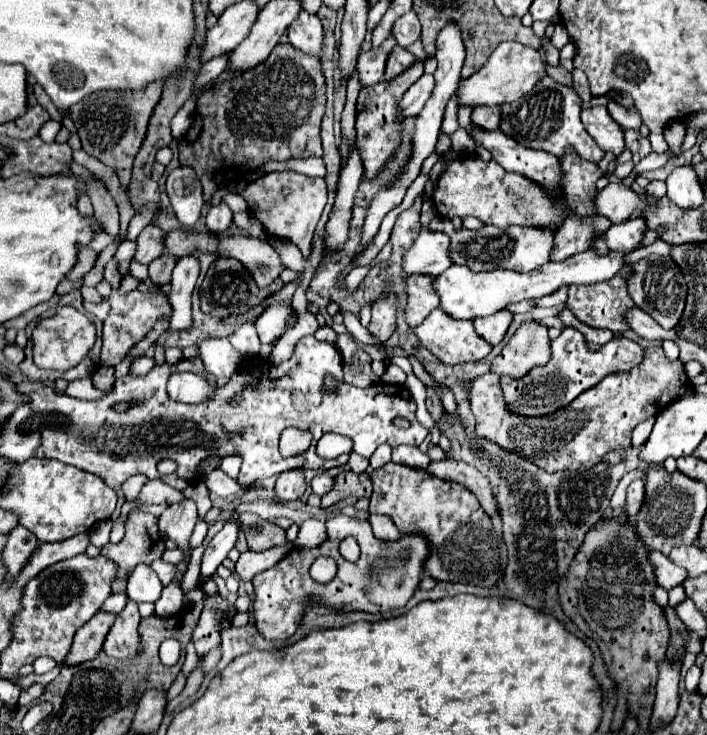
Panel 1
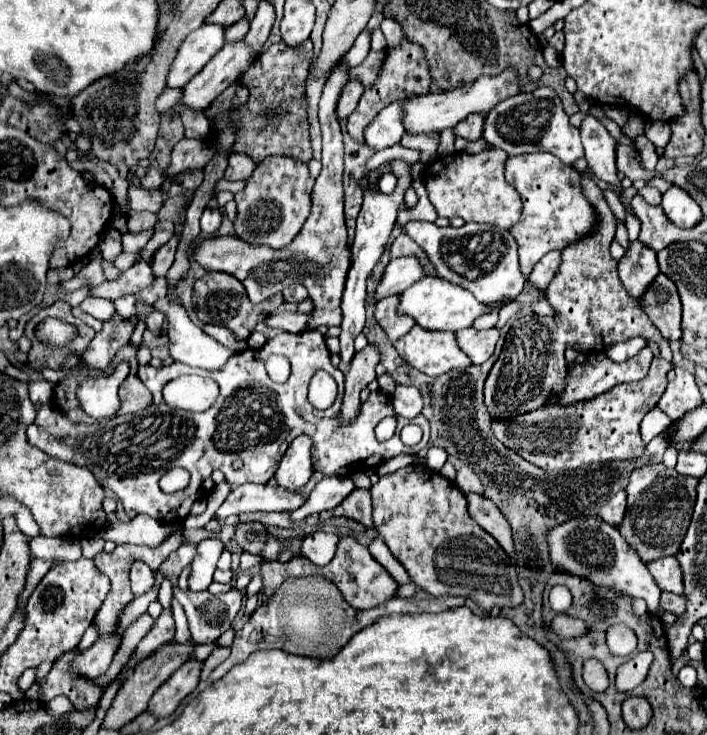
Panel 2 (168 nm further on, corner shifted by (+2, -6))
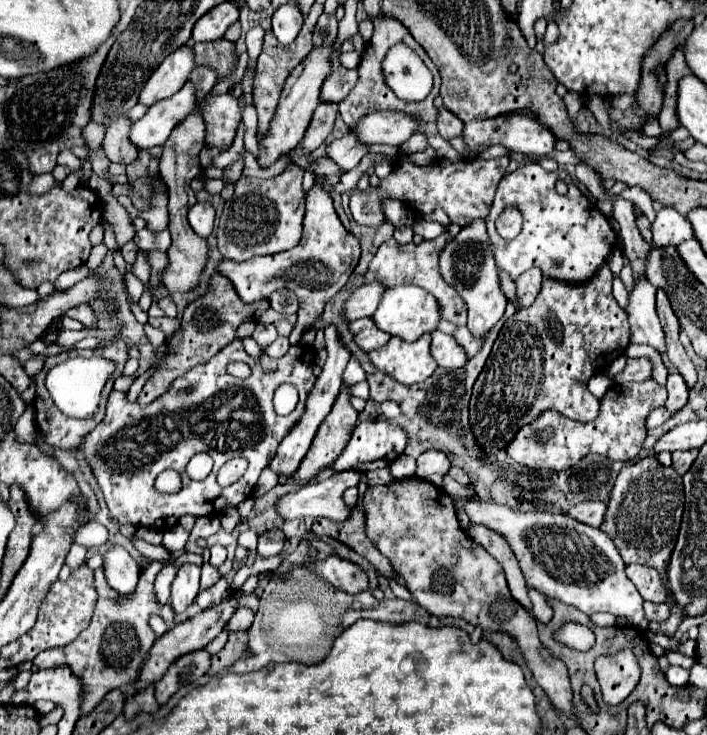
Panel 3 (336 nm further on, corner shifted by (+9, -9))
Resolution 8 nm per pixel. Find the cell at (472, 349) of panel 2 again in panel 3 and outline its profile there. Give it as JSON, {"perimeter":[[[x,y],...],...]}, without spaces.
{"perimeter":[[[442,331],[432,333],[432,357],[444,369],[458,369],[468,363],[464,347],[452,337]]]}

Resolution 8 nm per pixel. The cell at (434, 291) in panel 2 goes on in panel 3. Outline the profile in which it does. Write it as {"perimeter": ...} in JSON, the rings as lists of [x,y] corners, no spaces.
{"perimeter":[[[400,285],[400,287],[390,287],[390,291],[384,293],[372,319],[378,329],[382,329],[390,335],[402,337],[406,341],[416,341],[424,333],[436,331],[436,327],[442,321],[442,315],[440,315],[438,299],[434,299],[434,295],[430,295],[426,289],[414,287],[414,285]]]}

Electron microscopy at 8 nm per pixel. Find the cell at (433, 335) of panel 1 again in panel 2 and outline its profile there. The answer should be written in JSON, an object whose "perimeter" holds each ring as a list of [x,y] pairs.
{"perimeter":[[[413,326],[393,346],[407,364],[427,376],[441,376],[453,368],[469,366],[469,358],[453,340],[453,332],[425,332]]]}

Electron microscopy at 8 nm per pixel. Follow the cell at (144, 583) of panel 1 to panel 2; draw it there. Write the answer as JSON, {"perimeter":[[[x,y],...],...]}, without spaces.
{"perimeter":[[[135,560],[131,564],[129,578],[131,578],[131,590],[133,590],[135,596],[141,596],[141,594],[149,592],[149,588],[153,588],[153,584],[155,584],[153,570],[145,562],[139,562],[139,560]]]}

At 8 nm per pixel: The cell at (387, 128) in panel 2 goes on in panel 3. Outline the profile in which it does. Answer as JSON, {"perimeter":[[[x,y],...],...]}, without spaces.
{"perimeter":[[[350,133],[328,145],[328,157],[336,161],[342,171],[350,171],[352,167],[356,167],[368,151],[370,147],[362,147],[362,143],[358,143],[358,139],[354,139],[354,135]]]}

